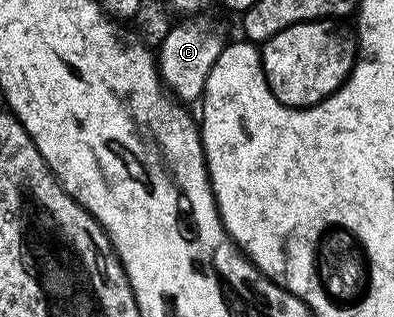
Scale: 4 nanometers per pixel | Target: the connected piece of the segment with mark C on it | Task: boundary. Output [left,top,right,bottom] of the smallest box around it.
[156,17,228,105]

